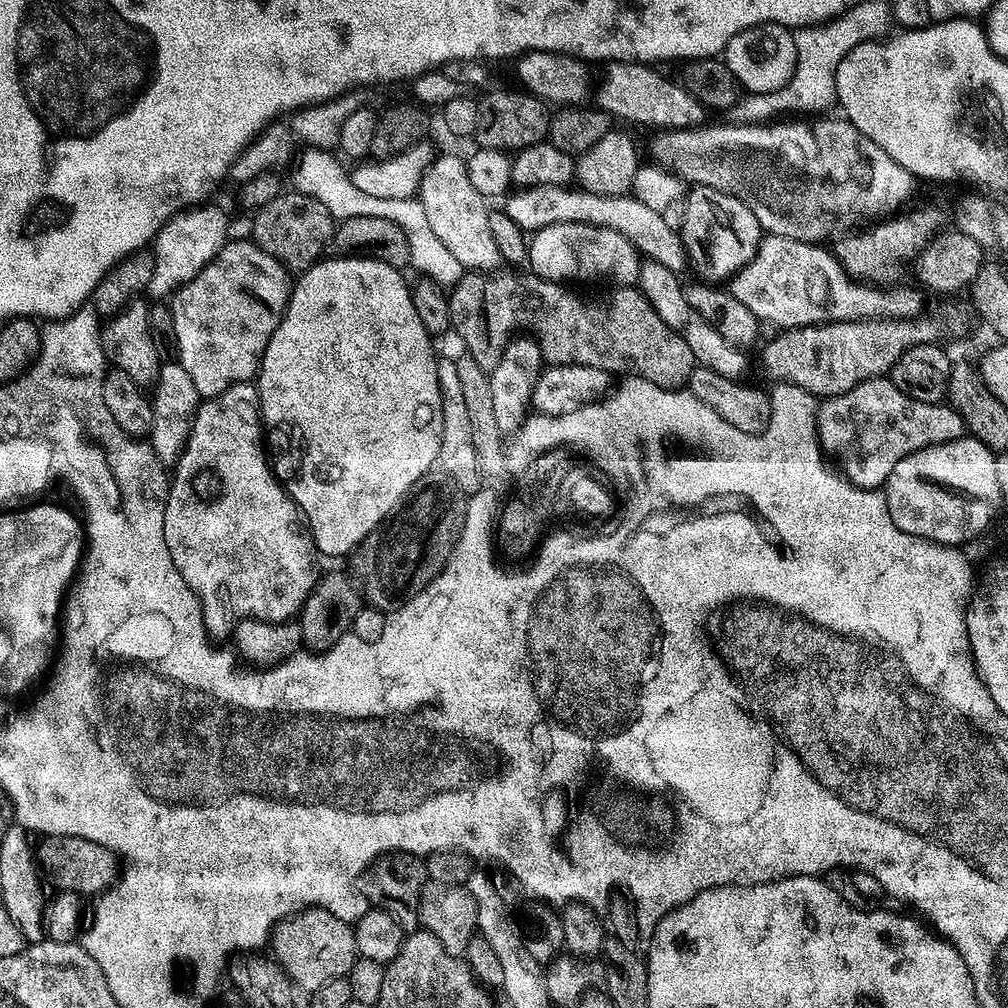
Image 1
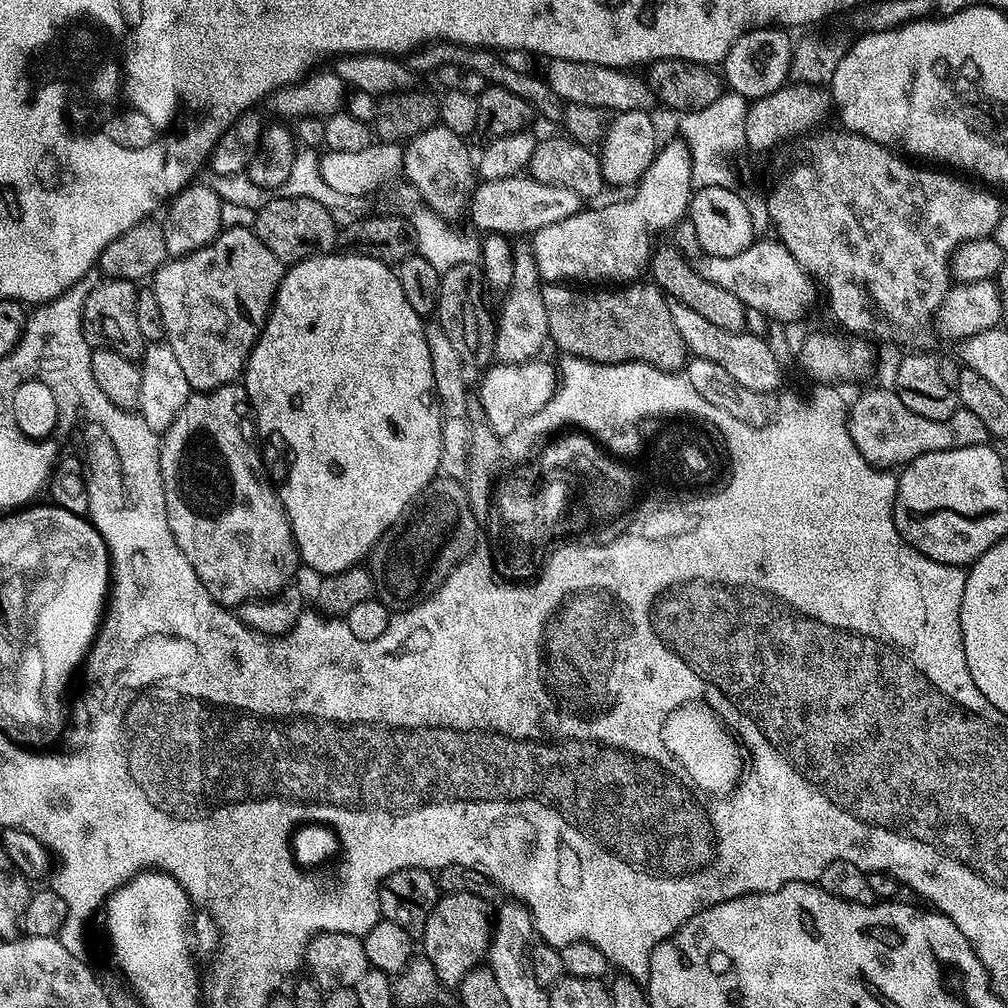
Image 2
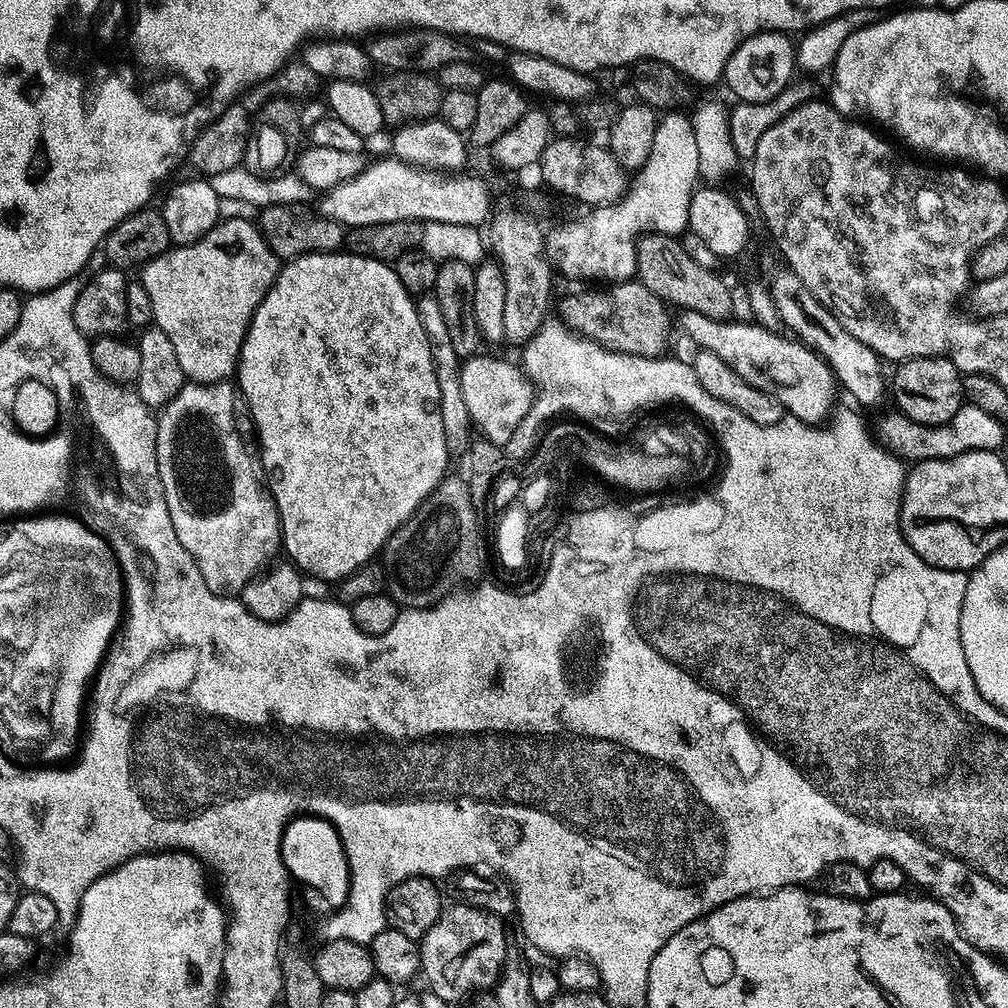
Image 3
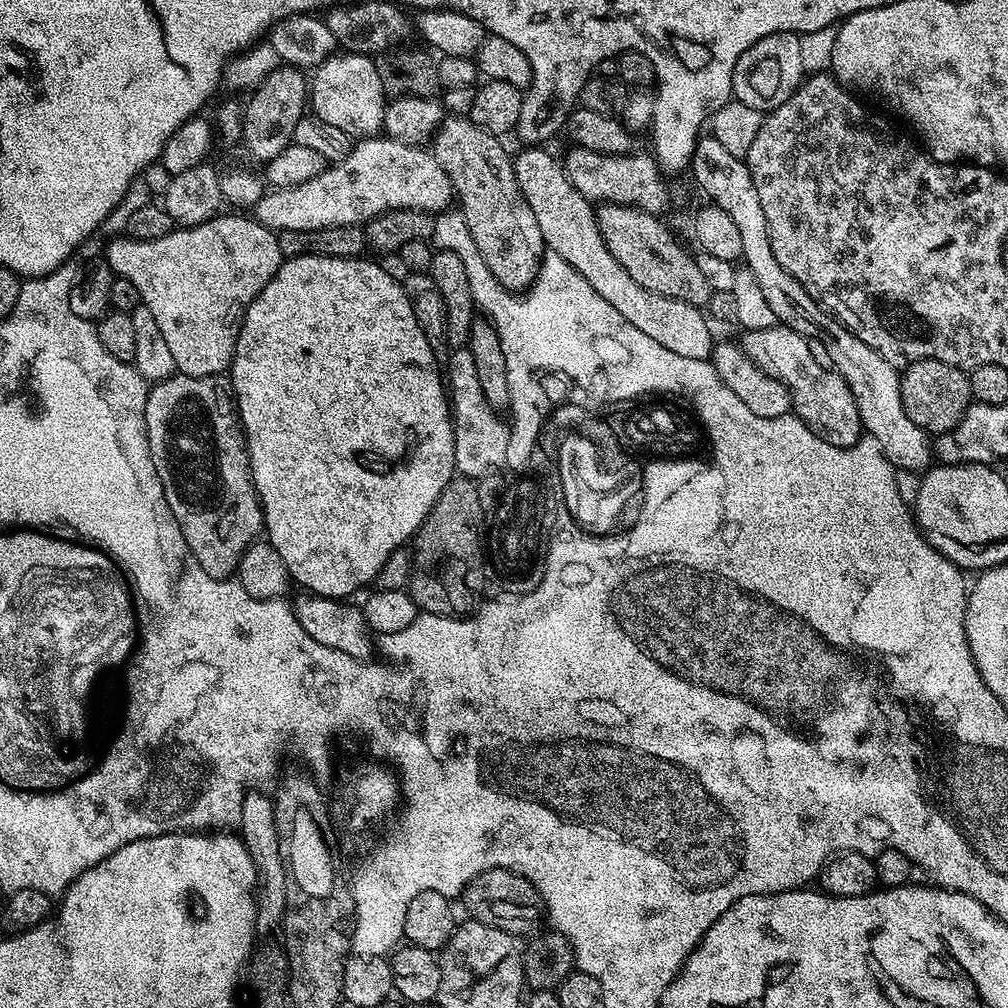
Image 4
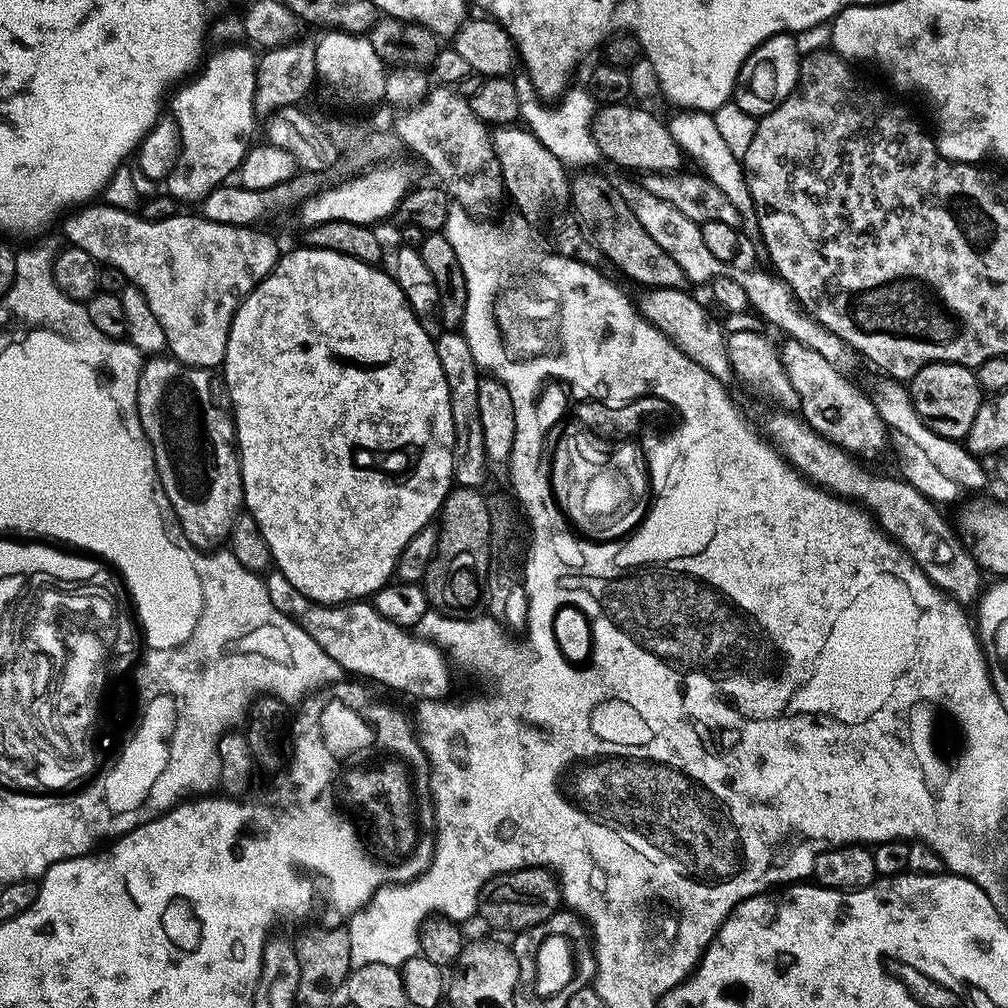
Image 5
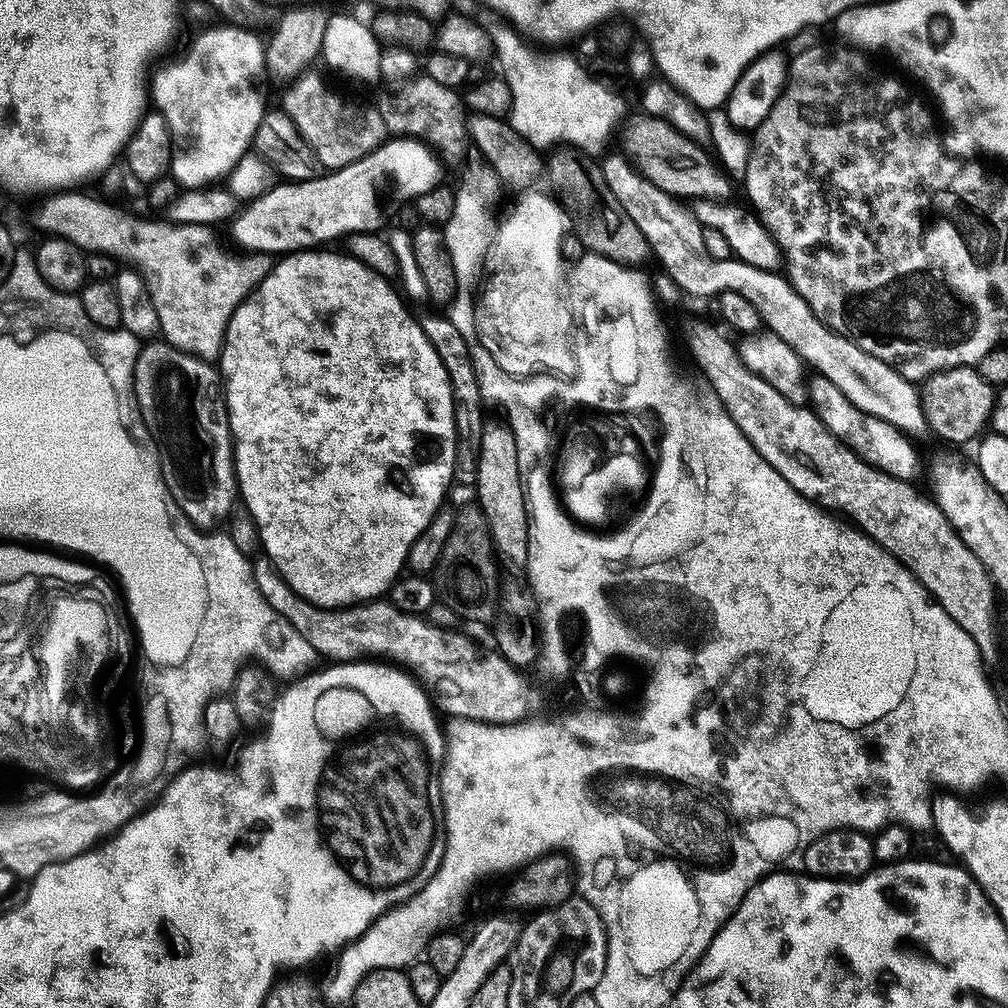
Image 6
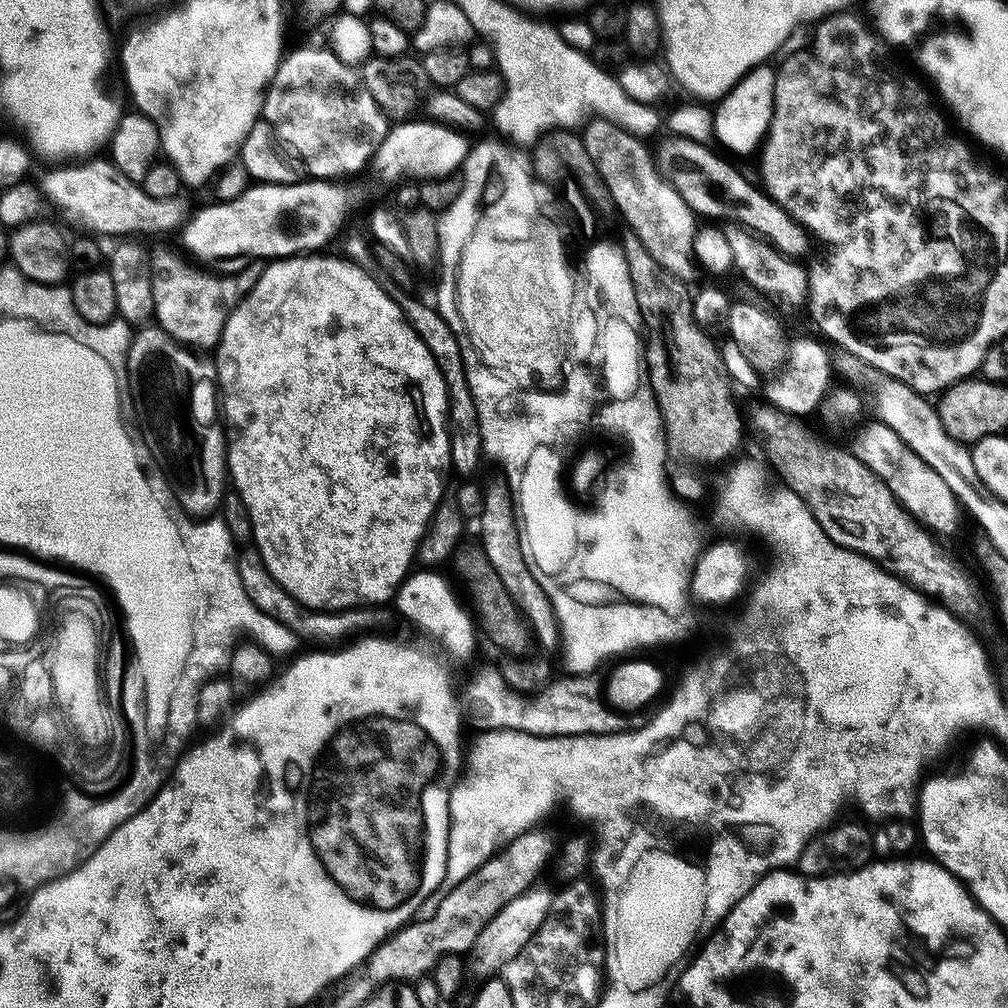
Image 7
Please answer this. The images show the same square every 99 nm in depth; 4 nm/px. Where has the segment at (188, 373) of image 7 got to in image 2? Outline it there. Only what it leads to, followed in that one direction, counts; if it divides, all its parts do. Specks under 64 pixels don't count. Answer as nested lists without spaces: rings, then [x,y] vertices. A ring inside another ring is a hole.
[[[243,383],[227,384],[221,388],[215,388],[212,392],[197,392],[189,396],[186,404],[176,412],[174,422],[163,432],[160,442],[160,465],[162,466],[162,482],[166,490],[166,518],[170,522],[170,534],[174,534],[174,542],[178,542],[178,550],[186,554],[190,566],[194,566],[194,574],[198,574],[202,586],[206,586],[209,594],[225,606],[239,606],[247,600],[267,598],[279,592],[281,588],[289,587],[291,580],[288,579],[295,574],[296,568],[298,569],[296,539],[292,536],[288,515],[282,506],[277,489],[271,488],[260,477],[260,456],[256,453],[255,446],[248,441],[248,428],[244,423],[247,420],[249,423],[249,412],[248,395]]]

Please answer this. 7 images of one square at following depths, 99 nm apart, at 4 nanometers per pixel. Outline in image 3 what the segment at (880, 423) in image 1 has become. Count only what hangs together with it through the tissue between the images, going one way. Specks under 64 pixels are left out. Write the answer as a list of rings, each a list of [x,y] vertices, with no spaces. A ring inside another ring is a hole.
[[[964,403],[954,414],[950,424],[919,424],[903,414],[890,416],[880,424],[879,443],[883,444],[889,452],[893,452],[905,462],[919,462],[922,460],[945,460],[954,458],[963,452],[977,452],[986,450],[995,452],[1003,449],[1005,425],[978,406]]]

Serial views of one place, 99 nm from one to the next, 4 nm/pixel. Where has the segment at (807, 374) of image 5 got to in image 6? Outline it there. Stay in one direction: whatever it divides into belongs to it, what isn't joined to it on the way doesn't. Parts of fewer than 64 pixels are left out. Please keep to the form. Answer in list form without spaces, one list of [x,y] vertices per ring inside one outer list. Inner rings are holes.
[[[816,374],[807,381],[806,396],[812,411],[826,426],[826,430],[837,436],[856,456],[899,480],[912,482],[917,479],[916,470],[920,462],[911,444],[913,441],[899,428],[882,418],[874,418],[874,414],[858,410],[858,406],[854,406],[854,402],[850,402],[850,398],[846,398],[846,394],[842,394],[842,390],[838,390],[838,386],[834,386],[834,382],[825,376]]]

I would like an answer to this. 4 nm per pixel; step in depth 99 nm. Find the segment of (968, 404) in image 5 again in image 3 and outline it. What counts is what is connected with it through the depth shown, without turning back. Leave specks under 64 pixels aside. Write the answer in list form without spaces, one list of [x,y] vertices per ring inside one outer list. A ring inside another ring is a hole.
[[[915,356],[895,365],[896,373],[890,376],[890,396],[896,399],[901,413],[919,424],[950,424],[954,414],[966,403],[964,399],[964,376],[946,356]]]

